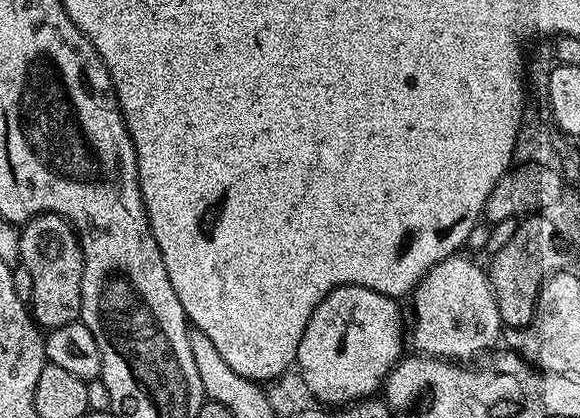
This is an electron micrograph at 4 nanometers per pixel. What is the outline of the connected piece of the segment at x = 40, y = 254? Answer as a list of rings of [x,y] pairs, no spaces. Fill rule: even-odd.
[[[39,213],[19,230],[19,262],[32,275],[30,311],[41,328],[56,329],[77,320],[81,311],[81,277],[84,257],[75,229],[57,213]]]

